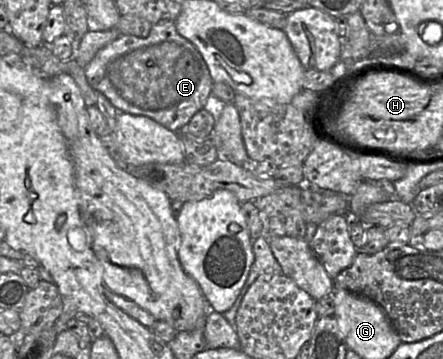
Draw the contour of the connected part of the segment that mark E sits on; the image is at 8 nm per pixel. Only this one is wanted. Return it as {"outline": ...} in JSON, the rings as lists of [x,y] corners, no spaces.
{"outline":[[[172,20],[153,24],[146,37],[121,35],[98,51],[84,67],[84,72],[91,87],[102,93],[117,110],[149,117],[174,132],[185,130],[192,116],[204,108],[214,83],[202,55],[177,32]]]}

